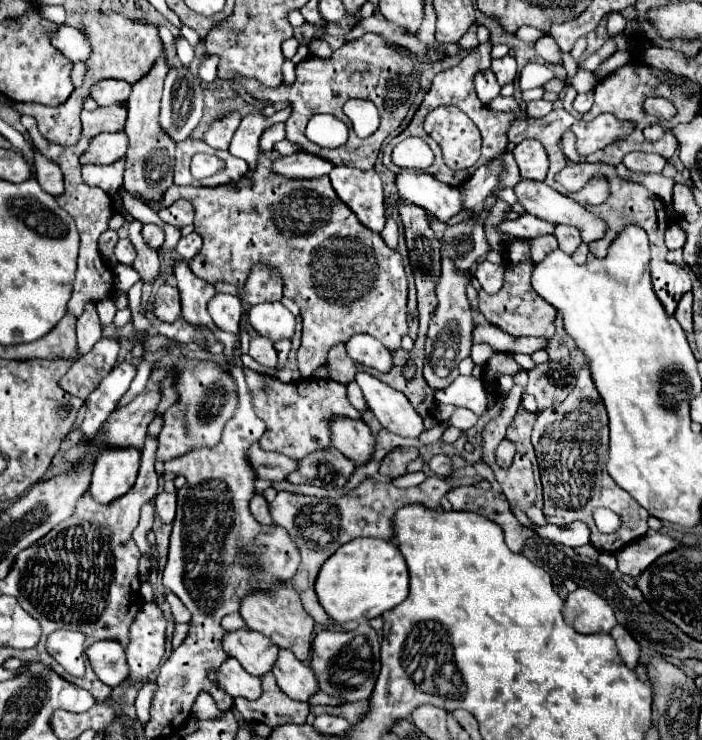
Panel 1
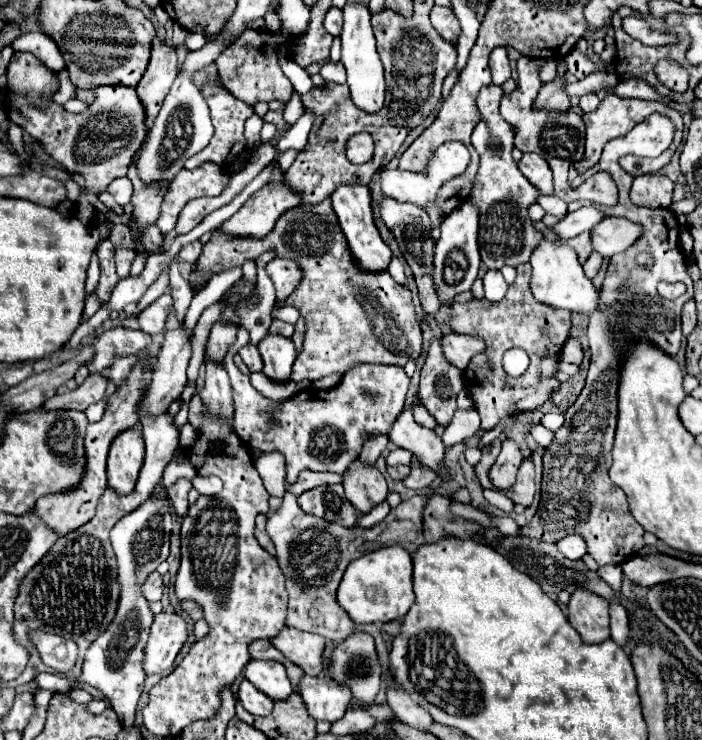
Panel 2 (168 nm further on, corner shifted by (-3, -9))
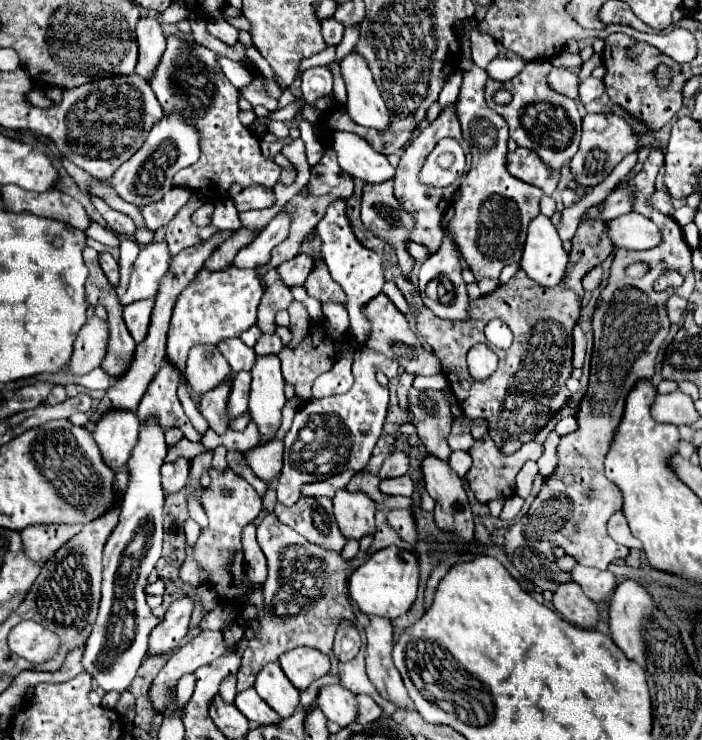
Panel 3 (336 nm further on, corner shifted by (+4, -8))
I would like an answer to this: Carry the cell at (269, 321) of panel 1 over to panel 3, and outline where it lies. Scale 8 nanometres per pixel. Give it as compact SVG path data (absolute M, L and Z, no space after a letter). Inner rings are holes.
M277 355L257 357L251 373L253 381L249 395L249 413L251 421L259 429L259 445L265 445L275 439L275 433L281 425L281 409L287 401L283 393L281 361Z

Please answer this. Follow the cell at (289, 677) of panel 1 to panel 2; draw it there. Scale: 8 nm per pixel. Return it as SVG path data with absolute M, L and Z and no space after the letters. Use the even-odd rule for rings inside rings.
M302 676L298 688L308 708L308 714L316 720L340 720L346 712L346 706L352 702L350 690L346 686L336 684L332 678Z

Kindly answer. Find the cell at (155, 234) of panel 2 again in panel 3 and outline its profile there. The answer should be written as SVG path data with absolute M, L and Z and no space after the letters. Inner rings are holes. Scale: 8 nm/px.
M91 197L91 201L93 201L95 209L101 213L101 217L107 221L109 229L113 229L115 233L125 233L125 235L133 235L133 233L135 233L135 223L131 221L131 217L115 211L115 209L111 209L111 207L109 207L103 199L99 199L99 197Z

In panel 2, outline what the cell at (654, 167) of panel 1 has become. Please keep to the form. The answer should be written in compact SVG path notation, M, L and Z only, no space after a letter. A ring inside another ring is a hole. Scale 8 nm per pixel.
M642 174L634 178L630 198L638 206L668 208L672 202L674 182L662 174Z

